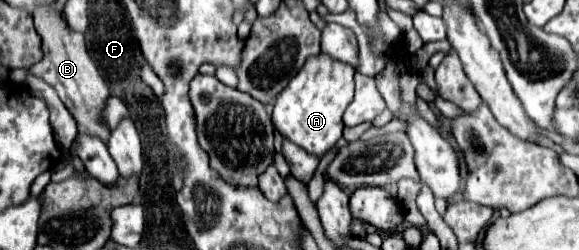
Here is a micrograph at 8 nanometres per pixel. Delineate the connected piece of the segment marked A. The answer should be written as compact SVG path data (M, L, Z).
M318 54L314 60L306 60L302 72L298 72L298 76L294 76L294 80L290 80L290 84L278 94L272 112L274 128L284 140L304 148L308 154L322 156L342 138L342 114L352 98L354 68L350 68L350 64L332 60L326 54Z

